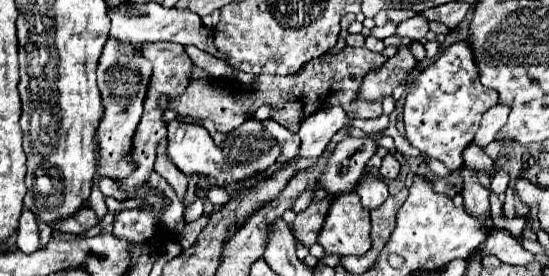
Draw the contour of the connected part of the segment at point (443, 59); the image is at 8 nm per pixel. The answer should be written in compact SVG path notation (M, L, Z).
M464 41L454 43L446 47L430 67L416 73L410 81L404 101L406 139L418 151L456 171L464 163L462 151L472 143L482 115L496 103L498 95L478 83L474 53L470 53L470 47Z

